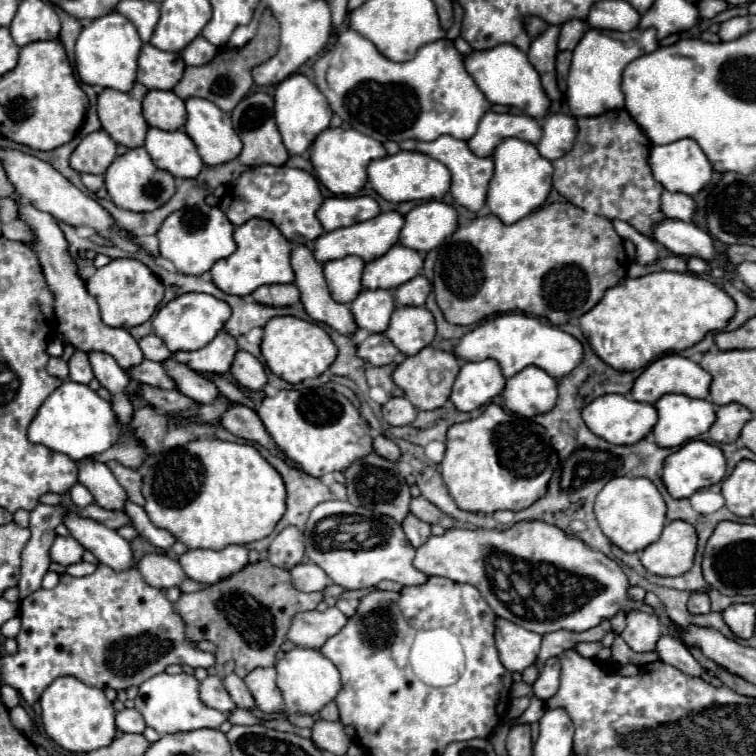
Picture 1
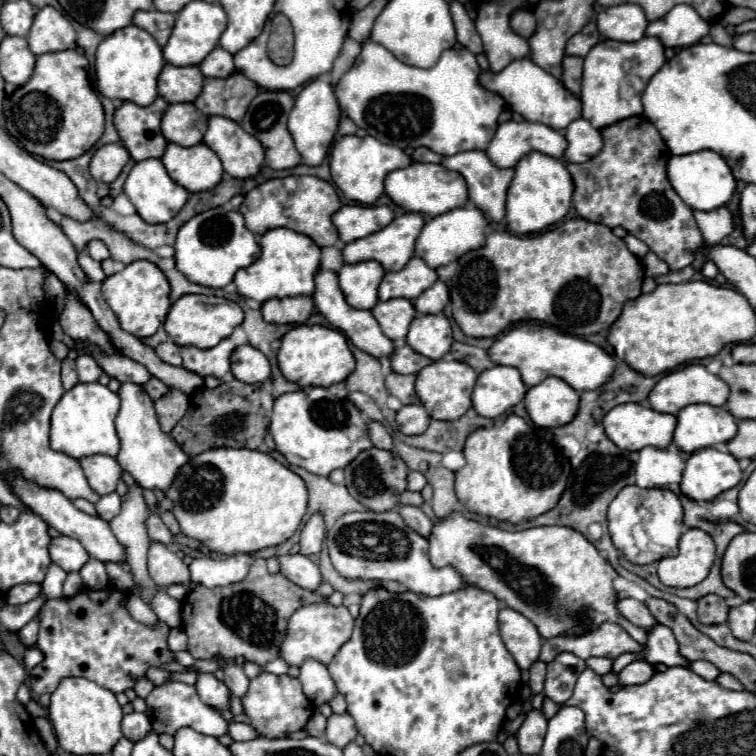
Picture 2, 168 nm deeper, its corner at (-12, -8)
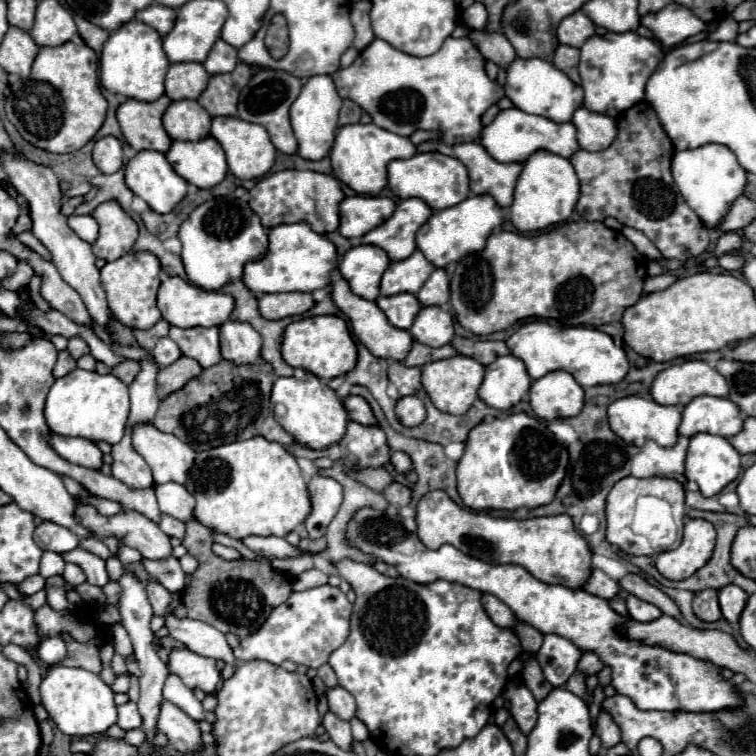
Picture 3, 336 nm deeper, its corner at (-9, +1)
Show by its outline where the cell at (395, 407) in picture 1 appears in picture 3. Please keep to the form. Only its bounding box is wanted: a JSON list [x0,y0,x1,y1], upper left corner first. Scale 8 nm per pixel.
[397,396,425,426]

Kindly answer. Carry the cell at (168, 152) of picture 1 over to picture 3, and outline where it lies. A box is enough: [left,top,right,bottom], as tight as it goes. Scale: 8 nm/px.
[167,136,227,188]

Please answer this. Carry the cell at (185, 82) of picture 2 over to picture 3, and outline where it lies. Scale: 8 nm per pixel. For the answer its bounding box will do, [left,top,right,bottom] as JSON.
[165,62,209,100]

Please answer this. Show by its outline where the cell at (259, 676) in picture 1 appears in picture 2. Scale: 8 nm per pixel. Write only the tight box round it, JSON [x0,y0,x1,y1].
[242,671,312,739]

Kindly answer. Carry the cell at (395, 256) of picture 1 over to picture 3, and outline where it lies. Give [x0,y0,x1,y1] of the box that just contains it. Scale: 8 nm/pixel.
[381,250,435,296]

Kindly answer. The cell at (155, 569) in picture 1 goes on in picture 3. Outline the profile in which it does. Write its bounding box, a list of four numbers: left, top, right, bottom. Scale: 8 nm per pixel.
[75,496,171,560]

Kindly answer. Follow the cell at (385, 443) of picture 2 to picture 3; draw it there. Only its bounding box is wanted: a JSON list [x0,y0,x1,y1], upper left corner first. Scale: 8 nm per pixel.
[343,396,377,424]

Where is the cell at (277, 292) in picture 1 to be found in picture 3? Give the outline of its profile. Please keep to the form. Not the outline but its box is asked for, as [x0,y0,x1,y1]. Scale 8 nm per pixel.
[259,292,313,320]

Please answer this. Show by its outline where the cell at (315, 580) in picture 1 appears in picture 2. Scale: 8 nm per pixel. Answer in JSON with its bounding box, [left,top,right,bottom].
[278,555,324,591]

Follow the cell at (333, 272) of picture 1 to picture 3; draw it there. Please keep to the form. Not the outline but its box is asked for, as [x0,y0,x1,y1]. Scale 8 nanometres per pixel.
[339,244,389,300]

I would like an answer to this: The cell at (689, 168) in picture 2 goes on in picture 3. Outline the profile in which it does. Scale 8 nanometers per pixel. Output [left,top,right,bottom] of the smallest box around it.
[671,144,747,228]

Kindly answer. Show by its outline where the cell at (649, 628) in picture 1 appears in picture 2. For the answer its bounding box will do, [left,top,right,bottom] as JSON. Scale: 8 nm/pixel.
[616,599,658,633]

